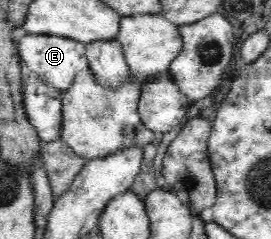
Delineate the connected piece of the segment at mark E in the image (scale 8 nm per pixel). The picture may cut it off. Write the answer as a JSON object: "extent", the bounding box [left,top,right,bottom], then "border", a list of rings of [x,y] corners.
{"extent":[17,34,88,90],"border":[[[25,34],[17,44],[20,59],[33,71],[33,75],[58,90],[66,90],[76,75],[88,67],[85,44],[76,39],[47,34]]]}

